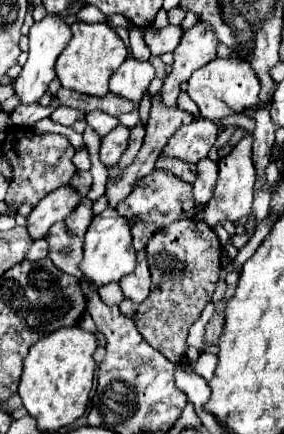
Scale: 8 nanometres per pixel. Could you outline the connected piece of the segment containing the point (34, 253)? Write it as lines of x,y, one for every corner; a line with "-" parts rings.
35,240
33,244
31,244
31,248
27,250
27,260
43,260
47,256
47,240

